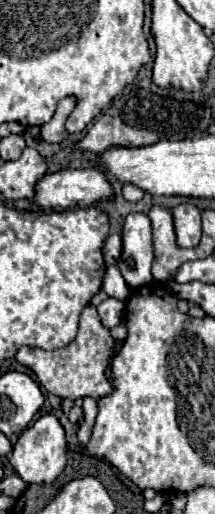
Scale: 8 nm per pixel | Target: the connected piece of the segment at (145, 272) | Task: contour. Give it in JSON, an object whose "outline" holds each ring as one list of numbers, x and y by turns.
{"outline":[[128,214,122,228,122,254,116,262,130,288,144,286,154,280,152,276,152,226,146,214]]}

